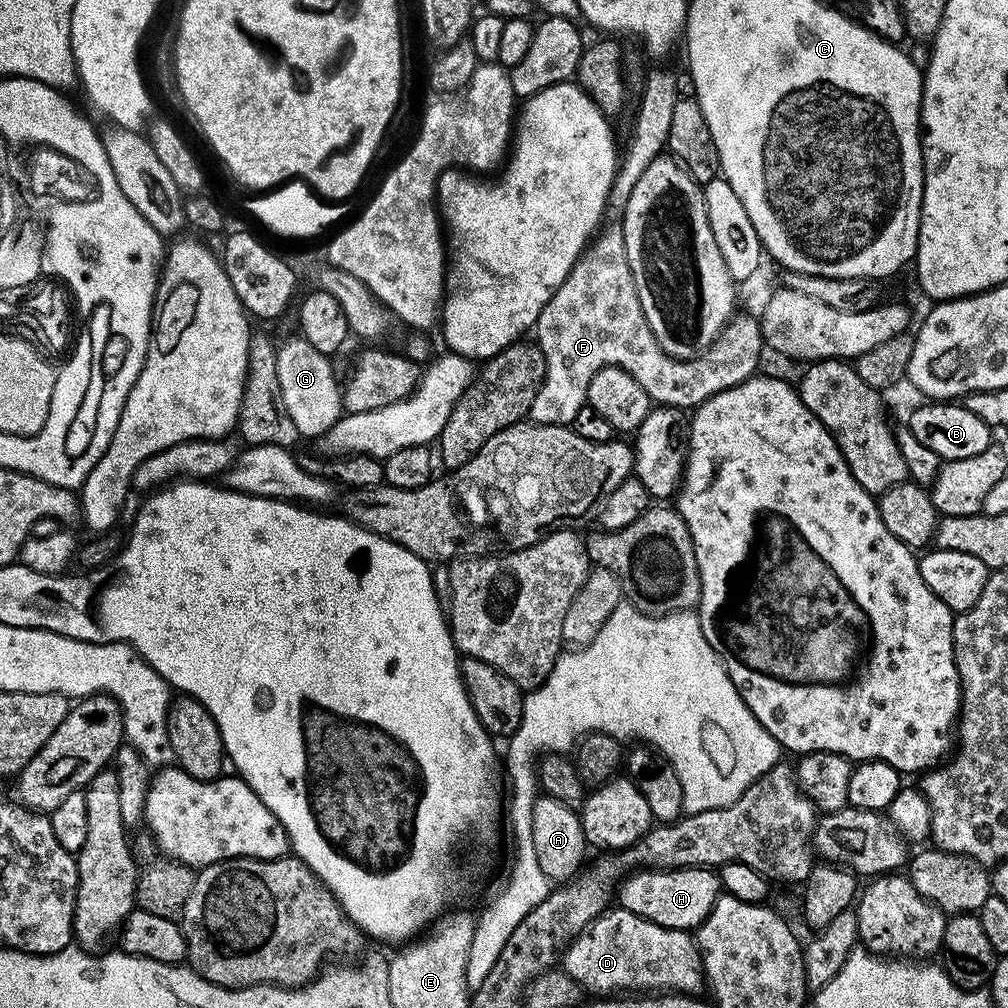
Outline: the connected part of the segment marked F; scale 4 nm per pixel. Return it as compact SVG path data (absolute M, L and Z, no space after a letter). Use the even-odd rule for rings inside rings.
M616 223L606 228L580 253L580 259L570 274L536 319L534 340L545 355L545 380L527 412L531 423L571 425L578 410L586 407L590 378L594 378L594 374L603 368L626 370L626 374L630 374L630 378L634 378L634 382L638 382L638 386L642 386L642 390L646 390L646 394L657 405L685 410L695 410L714 394L738 386L757 375L759 368L756 367L760 364L760 355L766 352L766 345L759 319L755 315L733 315L721 330L720 337L695 360L675 360L673 356L667 356L662 346L658 346L650 330L650 322L646 322L646 314L642 314L642 302L638 302L638 290L634 290L634 274L630 274L630 262L626 258L623 227Z

